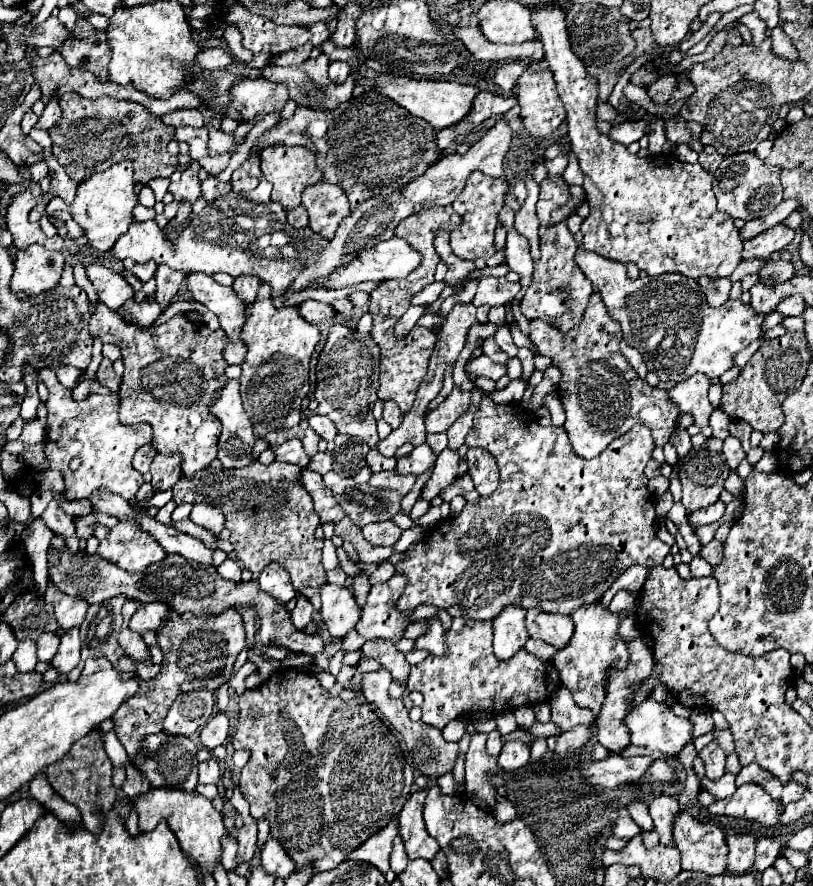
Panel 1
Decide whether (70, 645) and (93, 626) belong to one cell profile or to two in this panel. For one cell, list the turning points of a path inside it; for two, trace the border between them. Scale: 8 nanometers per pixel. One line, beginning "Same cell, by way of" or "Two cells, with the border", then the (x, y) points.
Two cells, with the border (65, 677), (68, 673), (70, 673), (70, 671), (72, 671), (72, 669), (75, 669), (80, 664), (82, 644), (81, 639), (79, 638), (79, 626)

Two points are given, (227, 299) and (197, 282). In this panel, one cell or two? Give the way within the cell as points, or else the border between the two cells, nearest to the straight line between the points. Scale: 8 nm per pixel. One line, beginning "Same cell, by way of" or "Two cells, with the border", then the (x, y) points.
Same cell, by way of (212, 290)

